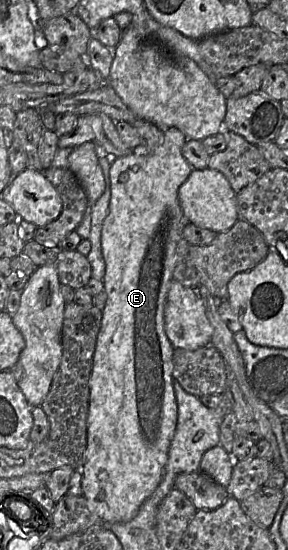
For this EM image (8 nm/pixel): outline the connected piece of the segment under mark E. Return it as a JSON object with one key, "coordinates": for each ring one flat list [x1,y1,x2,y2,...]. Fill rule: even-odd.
{"coordinates":[[176,127,163,129,161,143,151,152,131,153,114,160,111,164,107,158,99,158,99,164,105,178,106,187,110,189,110,202,108,214,101,229,101,250,105,261,105,275,102,279,104,291,107,294,107,301,102,310,102,323,97,337,96,348,93,356,93,367,90,377,90,399,87,417,87,448,84,461,79,470,81,473,82,496,86,499,89,509,95,513,104,524,109,525,118,522,130,521,139,511,144,502,154,493,160,485,165,474,169,457,169,448,173,439,177,418,178,406,174,390,173,377,173,356,175,348,167,337,165,331,165,309,168,293,174,281,174,270,179,263,186,260,189,244,183,239,183,228,187,225,187,219,181,208,178,191,194,169,184,158,182,147,187,138,184,133]]}

